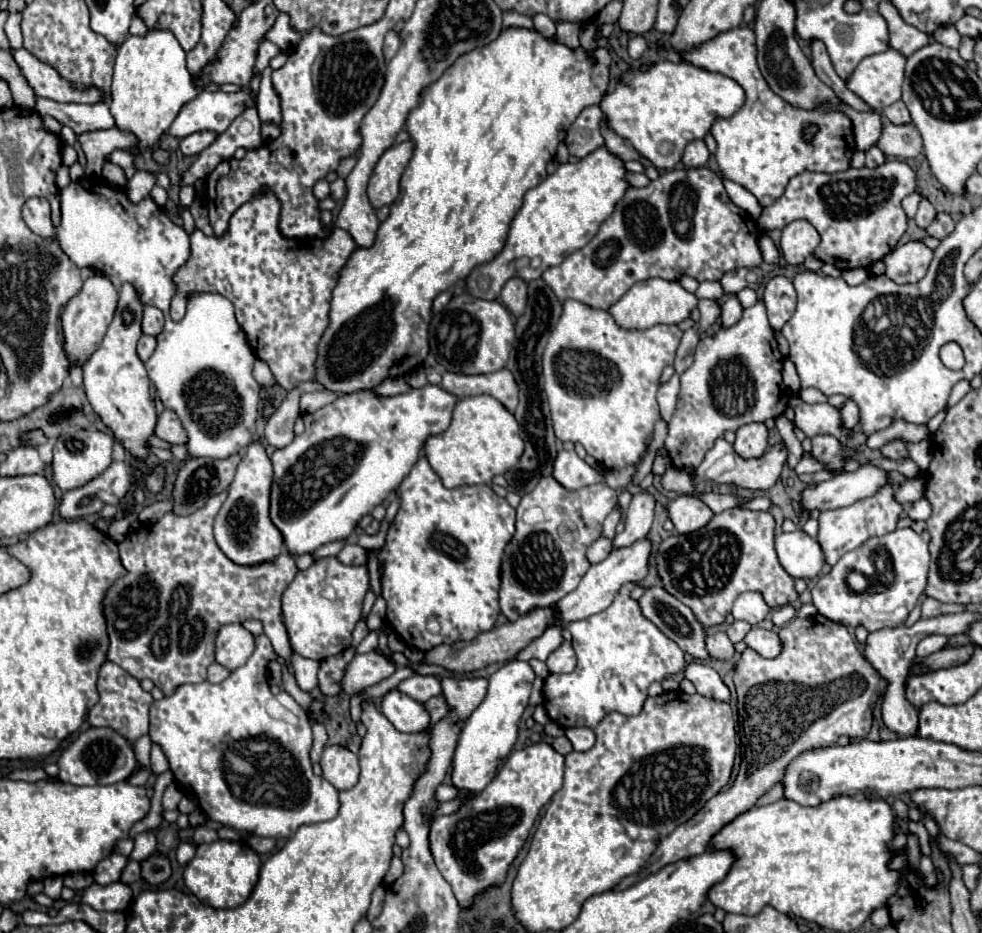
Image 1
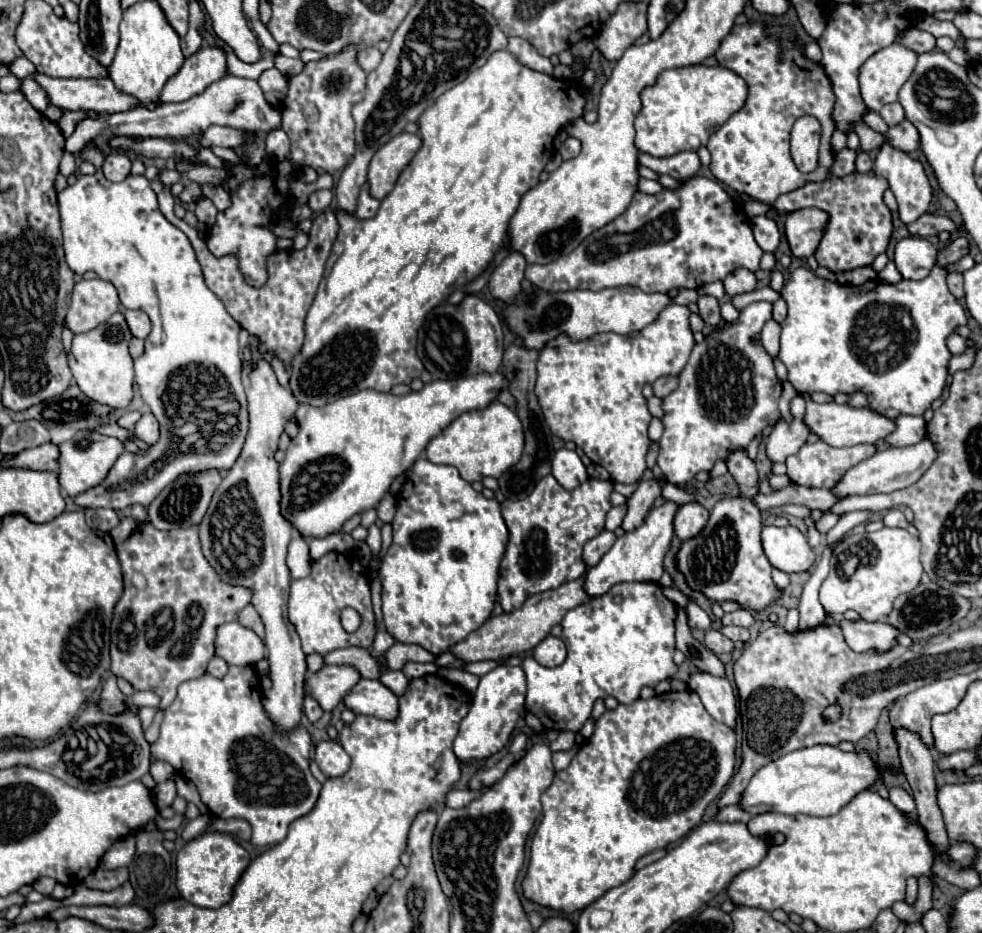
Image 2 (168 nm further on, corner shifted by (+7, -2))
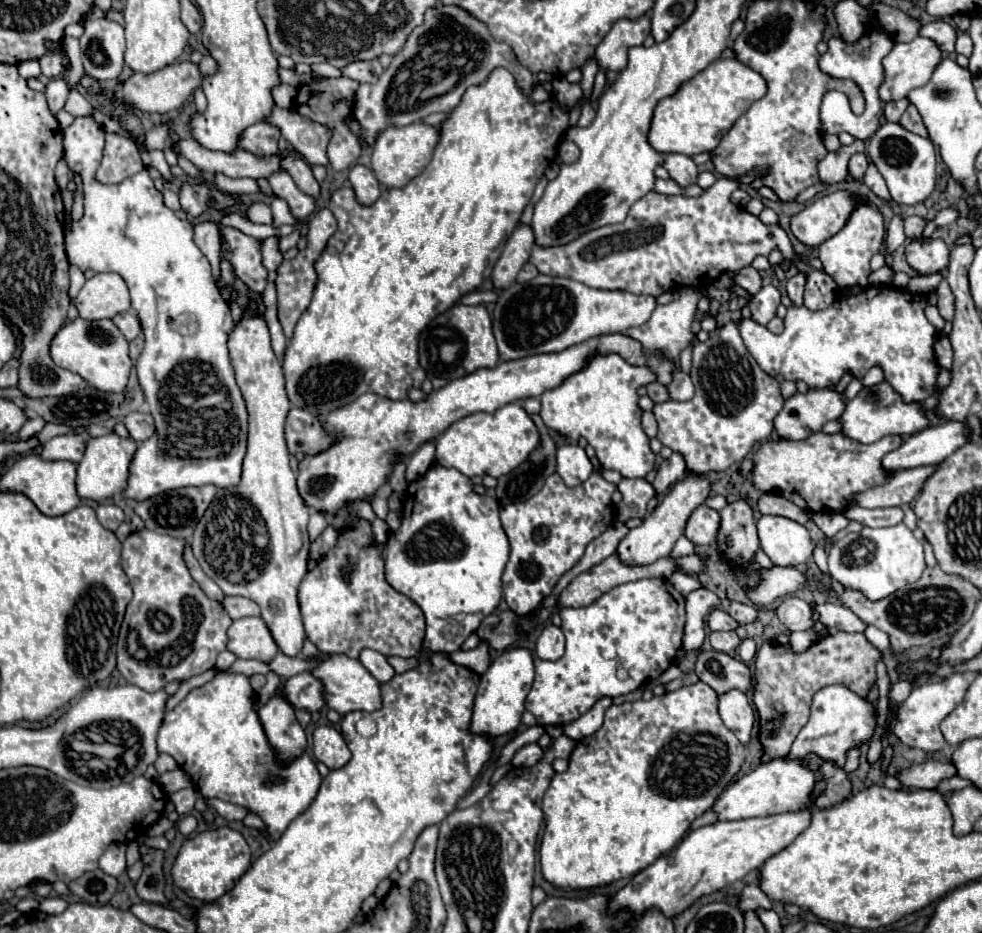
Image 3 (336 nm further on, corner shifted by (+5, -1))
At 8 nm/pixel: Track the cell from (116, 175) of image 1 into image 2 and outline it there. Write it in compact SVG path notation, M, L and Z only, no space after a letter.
M112 151L104 159L104 175L108 181L126 179L130 175L130 167L132 167L132 161L130 161L128 153L124 153L124 151Z

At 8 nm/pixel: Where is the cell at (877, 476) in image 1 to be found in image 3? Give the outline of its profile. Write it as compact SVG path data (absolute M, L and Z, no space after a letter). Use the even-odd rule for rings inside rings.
M935 409L926 412L932 428L926 428L918 434L904 438L900 448L888 452L882 458L882 468L886 472L900 472L900 470L910 470L910 468L918 468L918 466L934 466L934 464L942 462L942 458L948 458L958 446L962 446L962 442L966 442L966 428L960 422L945 422L945 420L938 418L934 411ZM943 422L944 424L941 424Z

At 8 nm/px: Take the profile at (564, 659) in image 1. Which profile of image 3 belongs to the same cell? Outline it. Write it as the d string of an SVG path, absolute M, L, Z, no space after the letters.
M554 624L542 628L542 634L536 642L536 654L542 660L558 660L564 654L564 634Z

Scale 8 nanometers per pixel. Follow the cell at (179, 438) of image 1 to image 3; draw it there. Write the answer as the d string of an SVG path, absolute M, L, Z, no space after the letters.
M140 412L128 414L124 418L124 424L126 424L126 428L130 432L130 438L134 442L144 442L150 436L154 436L154 420L152 420L150 414L140 414Z

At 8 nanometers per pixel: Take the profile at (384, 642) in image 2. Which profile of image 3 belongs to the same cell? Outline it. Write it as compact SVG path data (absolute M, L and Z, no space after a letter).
M362 650L360 662L362 662L362 666L364 666L378 682L382 682L382 684L390 682L390 680L396 676L396 672L394 672L394 668L388 664L386 656L380 654L380 652L376 652L376 650Z

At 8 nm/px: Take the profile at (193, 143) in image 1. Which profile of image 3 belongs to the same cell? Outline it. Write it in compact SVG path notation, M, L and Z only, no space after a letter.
M258 122L258 124L248 126L240 134L238 148L246 150L258 158L270 158L270 156L278 154L278 138L280 138L280 130L276 126Z

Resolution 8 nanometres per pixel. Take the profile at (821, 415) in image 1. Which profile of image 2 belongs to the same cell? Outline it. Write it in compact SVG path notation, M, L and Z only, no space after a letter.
M808 393L802 395L806 399L806 423L810 425L812 433L820 435L822 441L826 441L832 447L852 447L852 445L860 445L860 443L876 443L886 439L894 429L896 423L894 419L880 415L876 411L872 411L872 407L852 407L852 405L838 405L838 403L826 403L820 405L816 401L812 401L812 397Z

